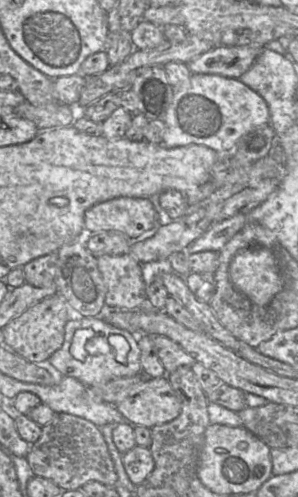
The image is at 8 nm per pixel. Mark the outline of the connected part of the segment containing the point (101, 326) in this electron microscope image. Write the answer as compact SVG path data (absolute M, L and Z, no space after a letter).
M100 317L68 320L62 346L48 359L63 376L78 379L86 386L104 384L110 380L141 373L138 334L117 328Z

